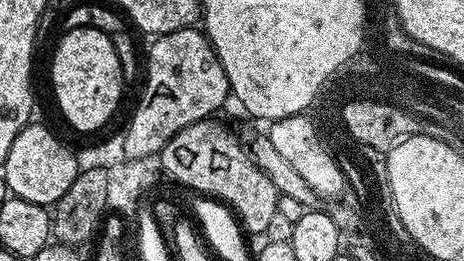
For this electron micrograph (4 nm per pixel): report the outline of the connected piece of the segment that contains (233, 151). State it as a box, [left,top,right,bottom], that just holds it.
[157,118,279,233]

